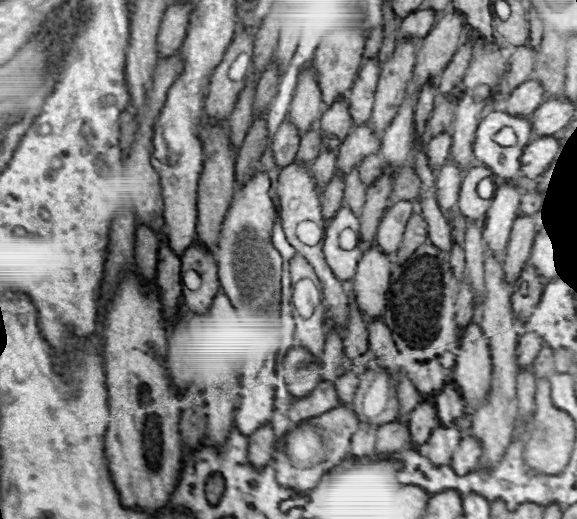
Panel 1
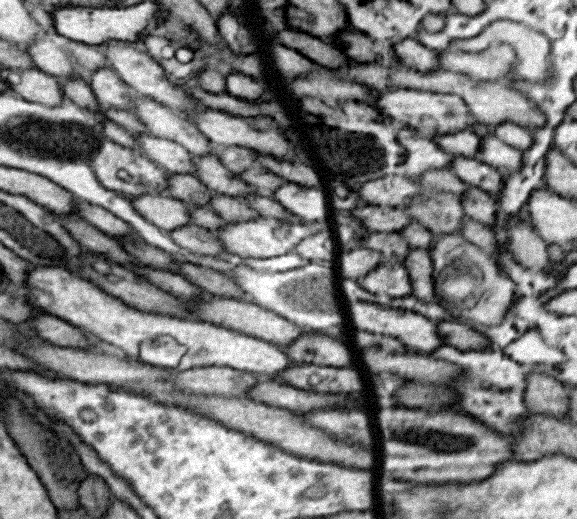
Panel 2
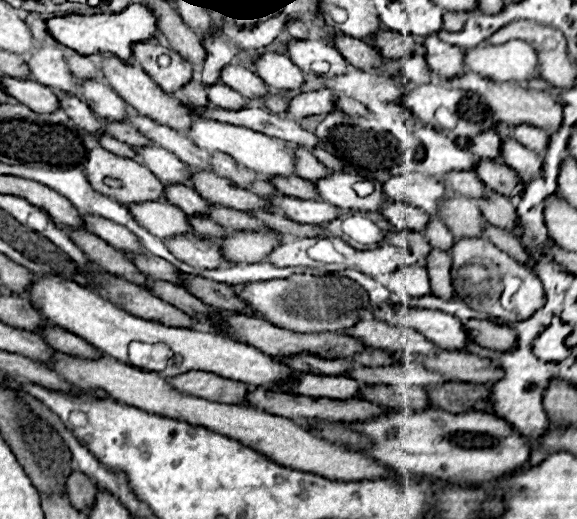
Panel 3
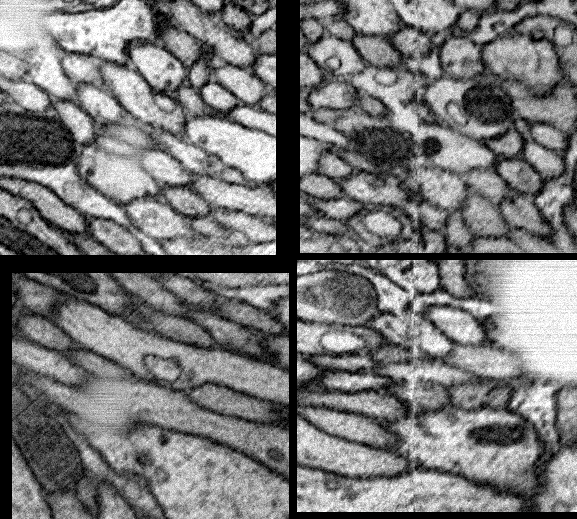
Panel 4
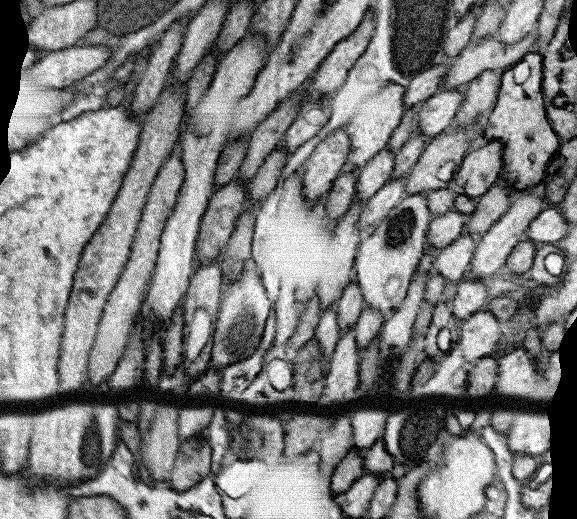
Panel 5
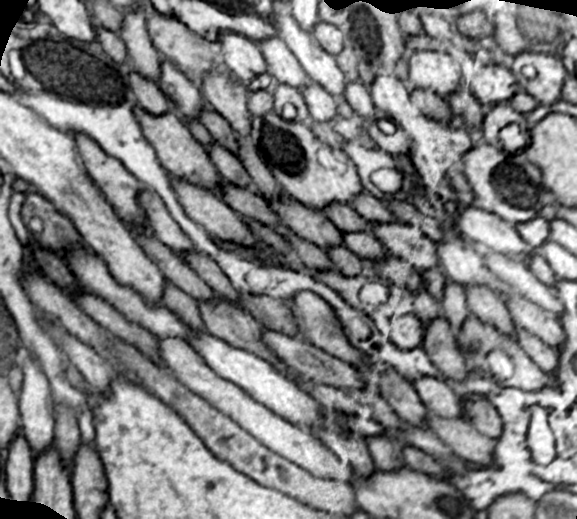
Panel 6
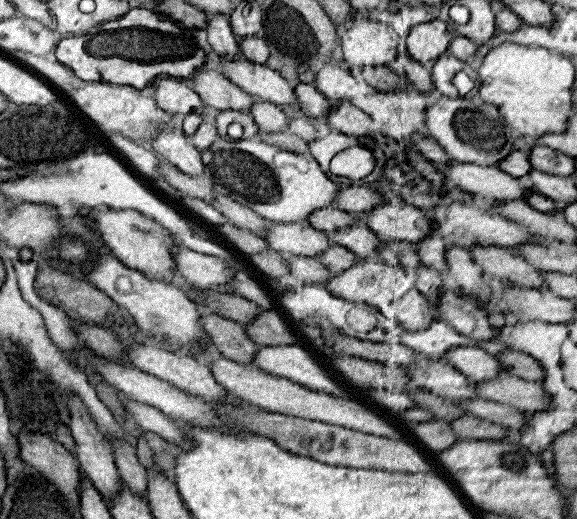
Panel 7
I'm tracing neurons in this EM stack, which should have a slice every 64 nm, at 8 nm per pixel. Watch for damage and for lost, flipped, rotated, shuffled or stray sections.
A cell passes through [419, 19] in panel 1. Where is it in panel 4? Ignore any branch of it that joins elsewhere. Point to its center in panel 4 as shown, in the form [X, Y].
[104, 109]

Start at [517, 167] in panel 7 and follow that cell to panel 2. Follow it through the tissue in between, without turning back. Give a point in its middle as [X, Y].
[465, 143]

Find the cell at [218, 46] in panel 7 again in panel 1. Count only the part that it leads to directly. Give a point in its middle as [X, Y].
[553, 116]

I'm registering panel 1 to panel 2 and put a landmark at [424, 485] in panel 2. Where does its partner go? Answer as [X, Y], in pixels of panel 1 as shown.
[104, 454]

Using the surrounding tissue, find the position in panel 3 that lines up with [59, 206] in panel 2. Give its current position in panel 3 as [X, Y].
[48, 209]

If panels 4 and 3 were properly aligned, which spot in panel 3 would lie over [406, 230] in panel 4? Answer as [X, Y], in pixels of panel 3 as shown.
[395, 237]

